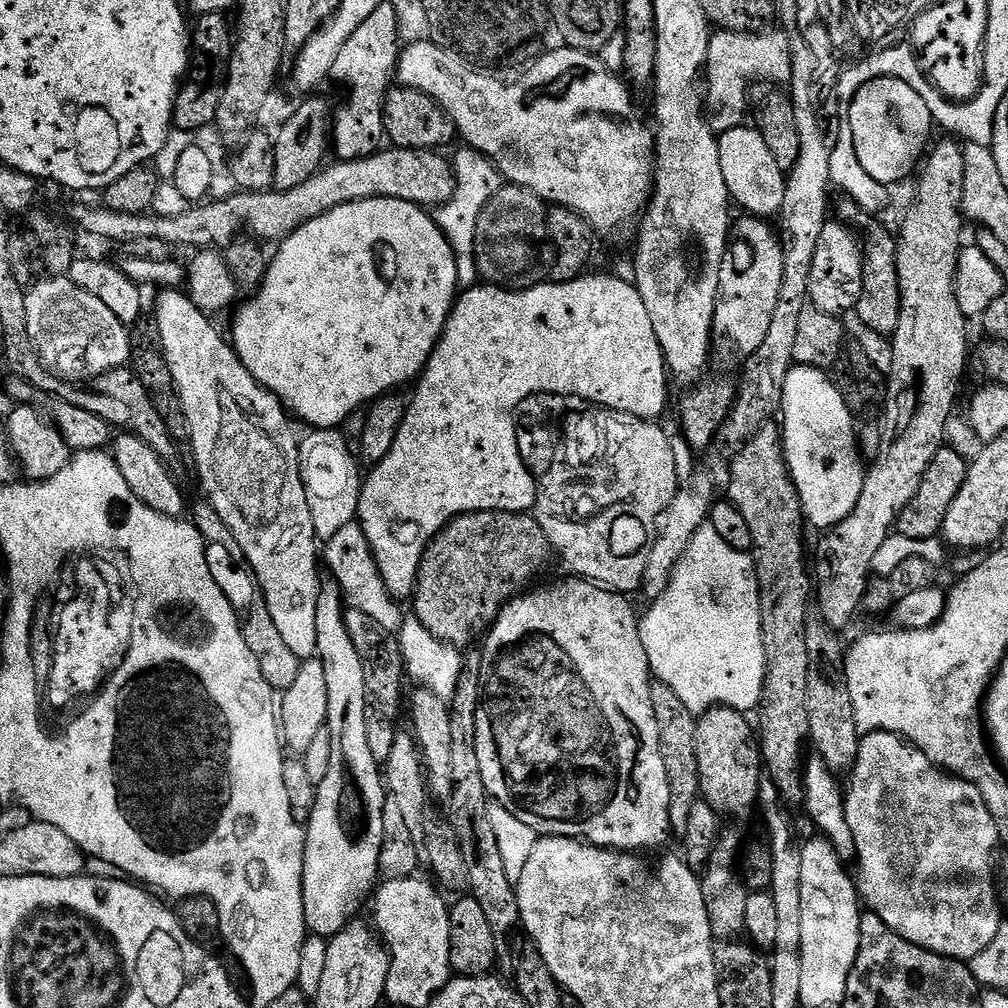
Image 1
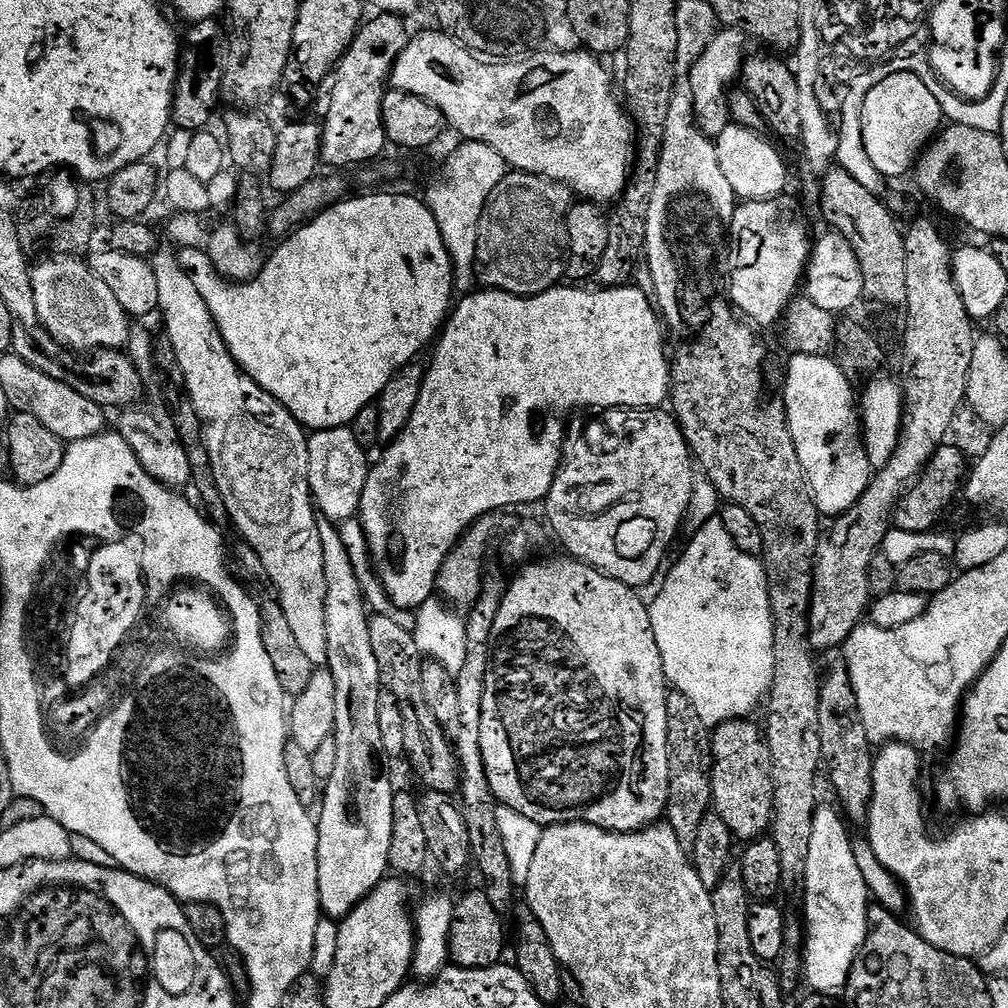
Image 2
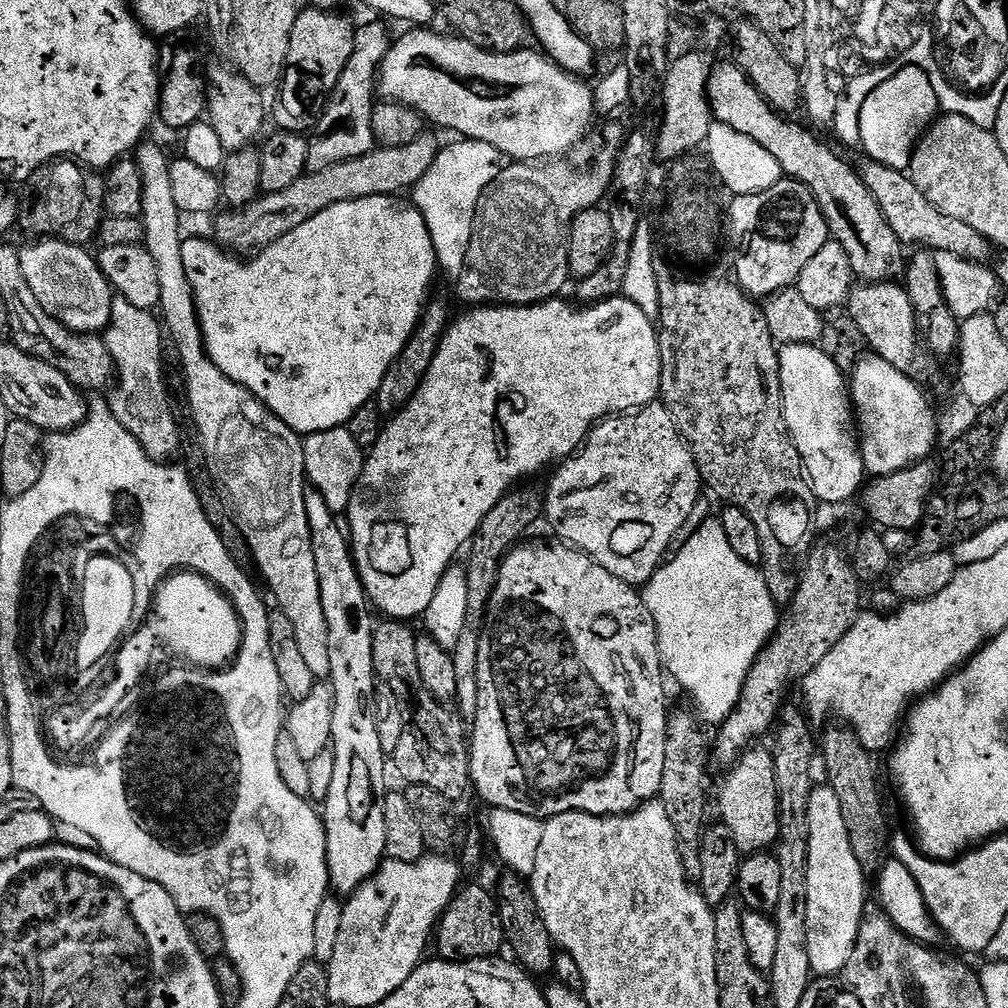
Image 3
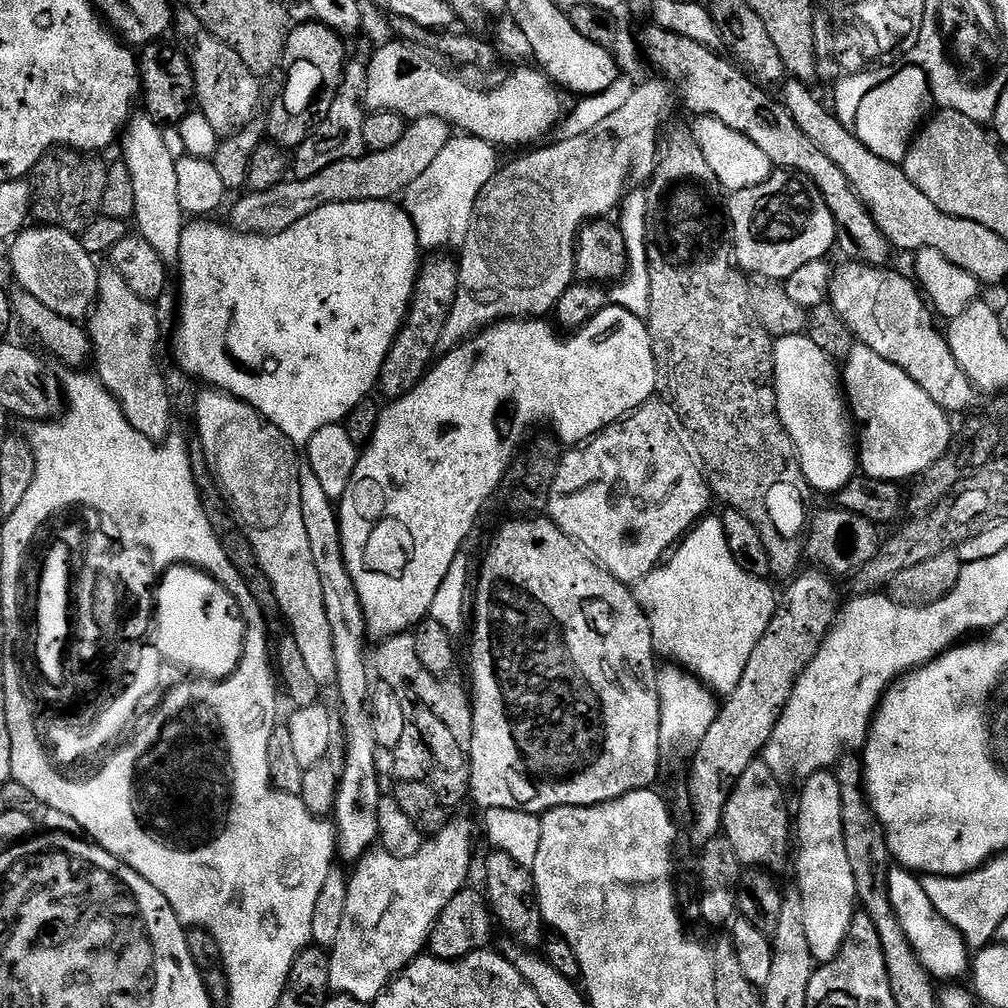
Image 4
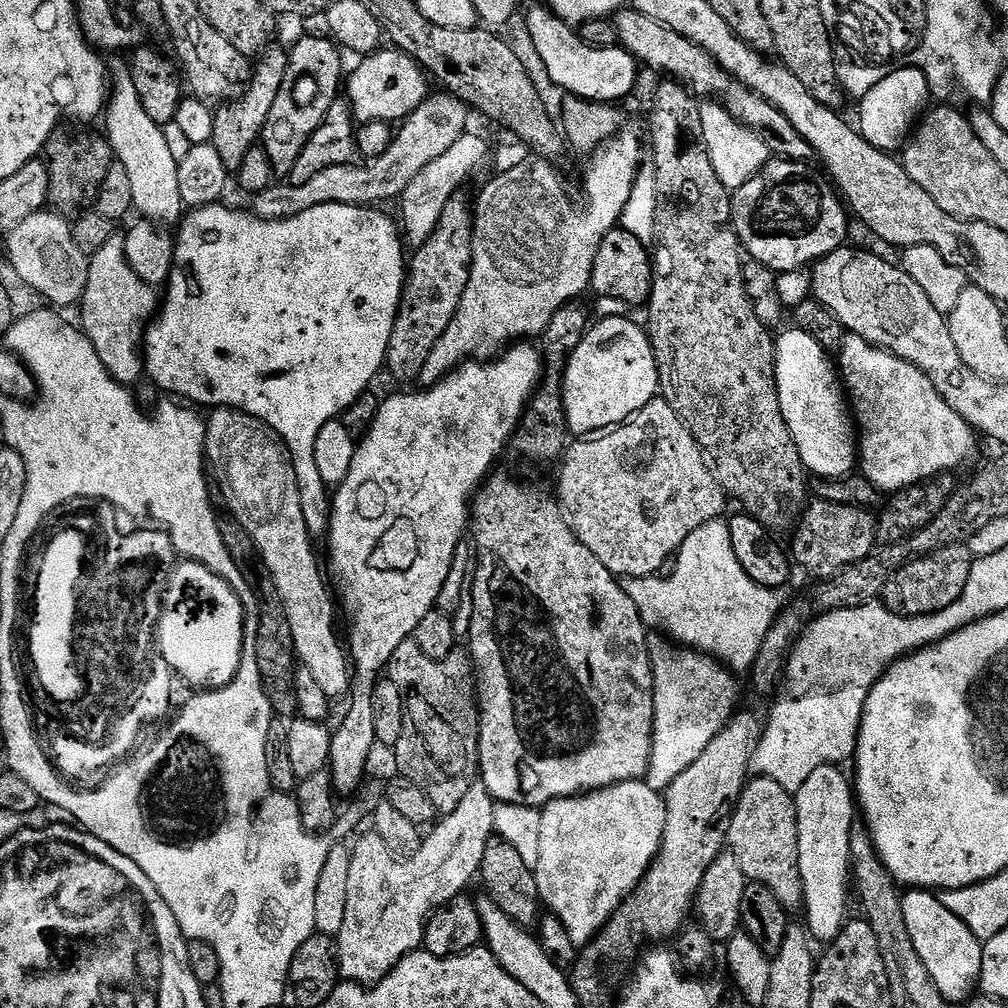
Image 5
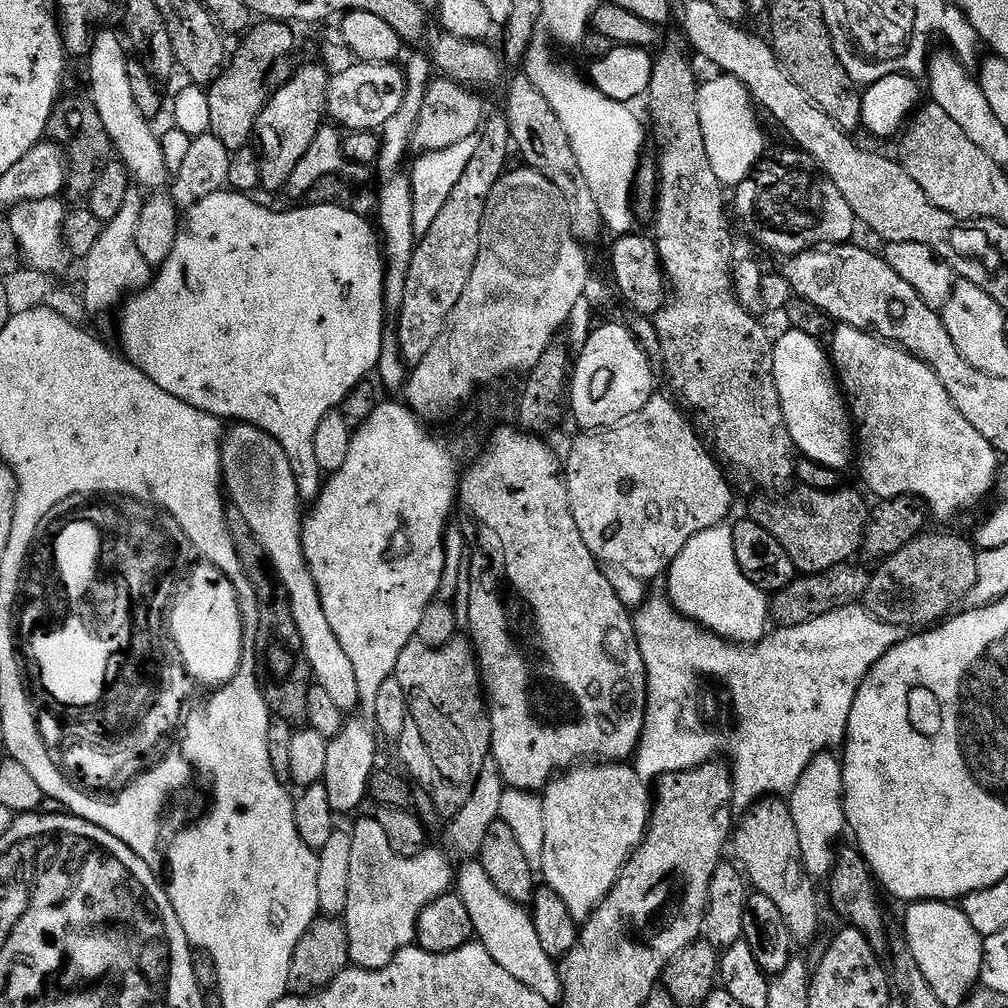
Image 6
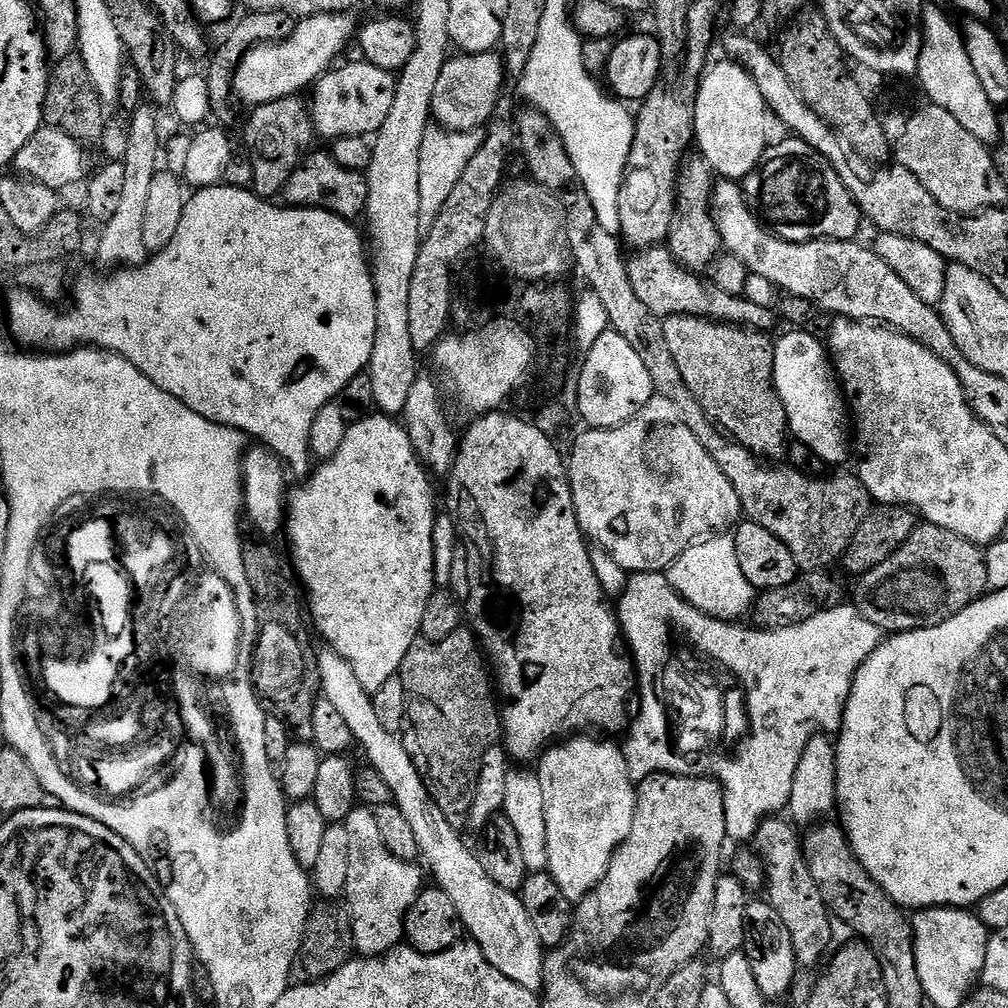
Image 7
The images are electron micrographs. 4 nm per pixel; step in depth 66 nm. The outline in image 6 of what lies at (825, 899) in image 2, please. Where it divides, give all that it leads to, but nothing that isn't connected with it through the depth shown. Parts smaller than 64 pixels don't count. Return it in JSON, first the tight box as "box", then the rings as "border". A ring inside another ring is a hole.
{"box":[787,750,846,878],"border":[[[828,750],[815,756],[810,766],[806,766],[806,774],[798,778],[798,786],[787,801],[788,809],[794,814],[794,826],[798,826],[798,842],[802,846],[804,868],[813,878],[824,878],[831,873],[832,866],[836,863],[836,839],[846,832],[844,766],[837,757],[835,760],[832,756],[835,755]]]}

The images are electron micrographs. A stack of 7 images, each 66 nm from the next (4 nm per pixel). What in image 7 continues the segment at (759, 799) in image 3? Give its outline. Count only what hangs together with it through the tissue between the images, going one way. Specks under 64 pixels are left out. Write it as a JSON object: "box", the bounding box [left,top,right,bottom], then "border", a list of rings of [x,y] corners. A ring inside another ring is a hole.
{"box":[755,818,834,966],"border":[[[784,818],[765,820],[755,834],[755,839],[760,840],[759,851],[766,869],[766,900],[781,915],[780,921],[786,930],[790,930],[799,963],[814,966],[810,964],[818,963],[824,955],[827,957],[828,948],[833,947],[834,917],[822,898],[822,890],[818,890],[810,874],[807,862],[804,861],[802,840],[799,835],[796,837],[797,829],[787,819],[780,819]]]}

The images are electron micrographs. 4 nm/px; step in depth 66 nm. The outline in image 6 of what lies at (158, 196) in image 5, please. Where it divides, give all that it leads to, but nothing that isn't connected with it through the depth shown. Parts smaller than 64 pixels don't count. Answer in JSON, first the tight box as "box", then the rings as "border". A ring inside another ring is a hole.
{"box":[86,30,168,190],"border":[[[100,30],[95,33],[92,51],[86,57],[88,80],[92,83],[90,99],[98,110],[98,118],[102,118],[102,126],[106,126],[106,134],[110,134],[115,155],[126,165],[133,181],[141,189],[164,190],[168,184],[168,160],[164,157],[164,148],[159,138],[148,125],[151,124],[149,117],[144,116],[134,103],[128,73],[130,56],[125,41],[121,37],[120,40],[112,32]]]}

